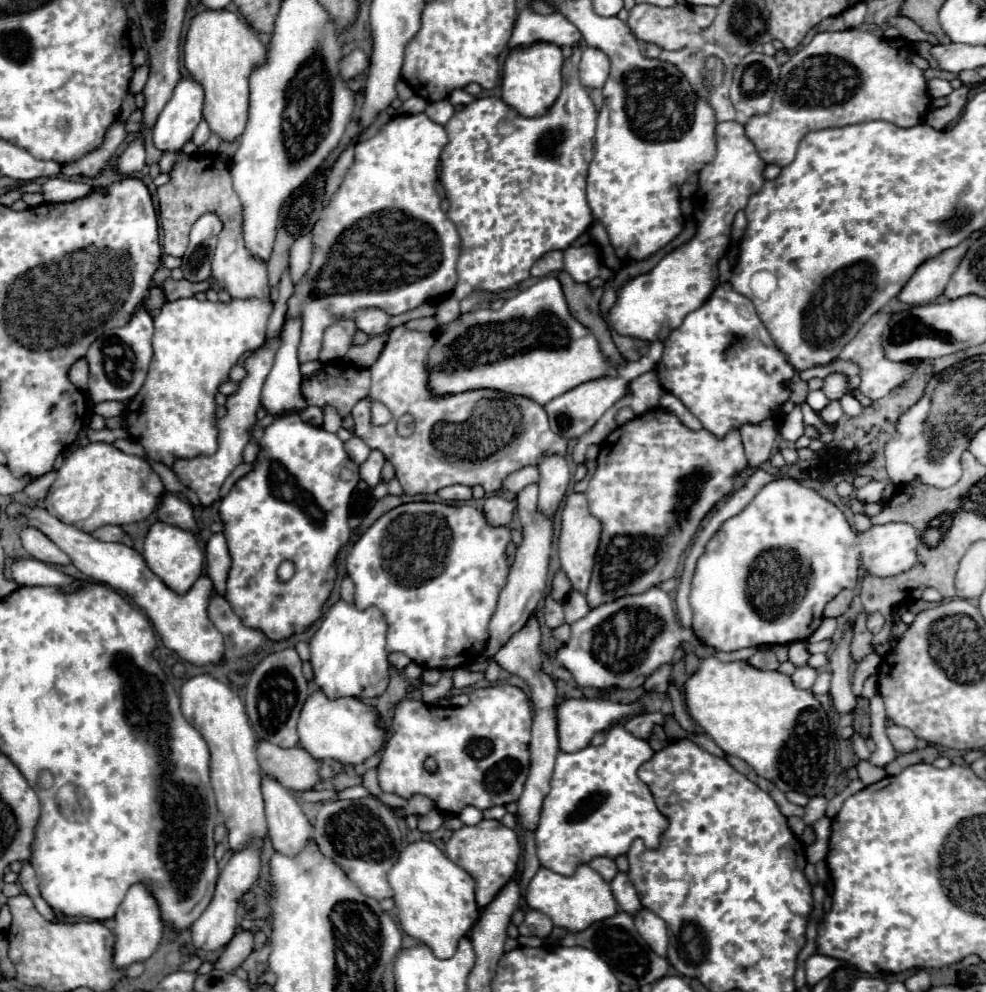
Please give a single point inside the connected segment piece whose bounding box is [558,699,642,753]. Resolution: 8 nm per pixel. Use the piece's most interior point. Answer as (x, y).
(579, 720)

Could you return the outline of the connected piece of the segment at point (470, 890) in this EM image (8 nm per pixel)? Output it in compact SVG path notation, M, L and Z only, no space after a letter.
M410 843L388 873L394 889L398 921L406 935L428 945L438 959L450 959L456 953L458 941L478 921L478 905L474 899L474 879L454 865L434 843Z

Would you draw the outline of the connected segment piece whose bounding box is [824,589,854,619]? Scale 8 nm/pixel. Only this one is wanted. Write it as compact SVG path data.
M844 589L844 591L840 591L828 605L826 605L826 609L824 609L824 617L840 617L840 615L844 615L846 611L848 611L848 607L850 607L850 603L852 603L852 597L854 597L854 591L852 589Z

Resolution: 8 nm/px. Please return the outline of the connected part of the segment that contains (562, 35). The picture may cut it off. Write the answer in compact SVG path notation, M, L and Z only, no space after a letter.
M522 9L518 15L516 27L510 37L510 47L528 47L536 41L564 45L582 45L582 33L562 17L562 13L554 15L538 15L530 9Z

